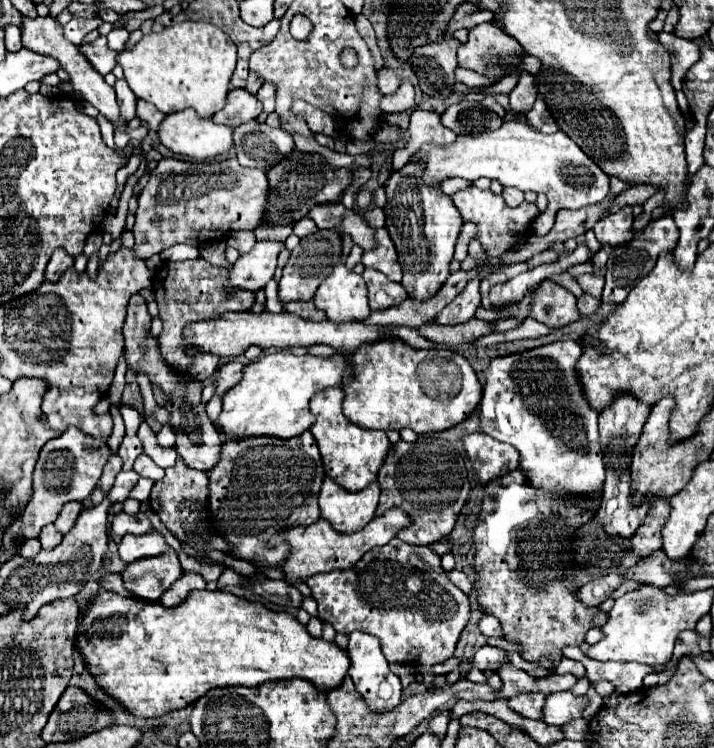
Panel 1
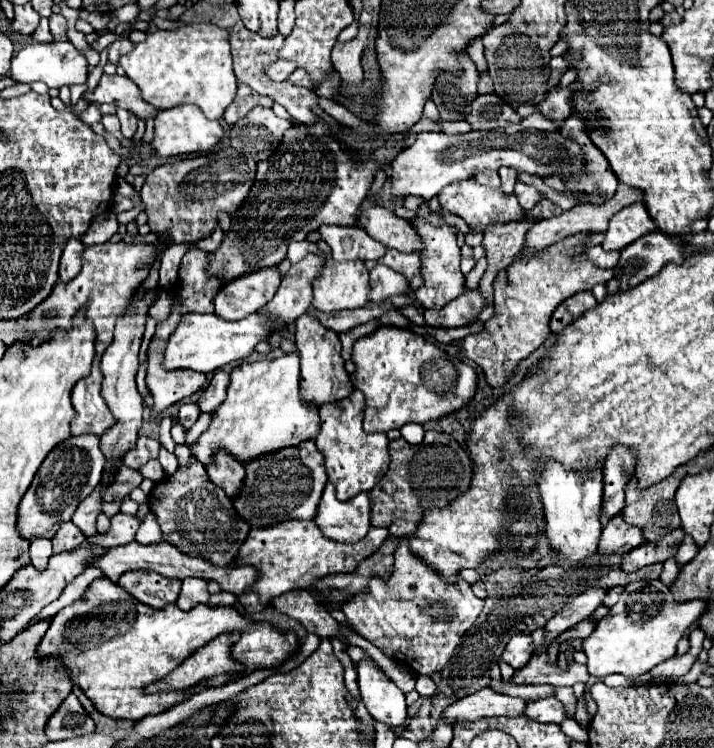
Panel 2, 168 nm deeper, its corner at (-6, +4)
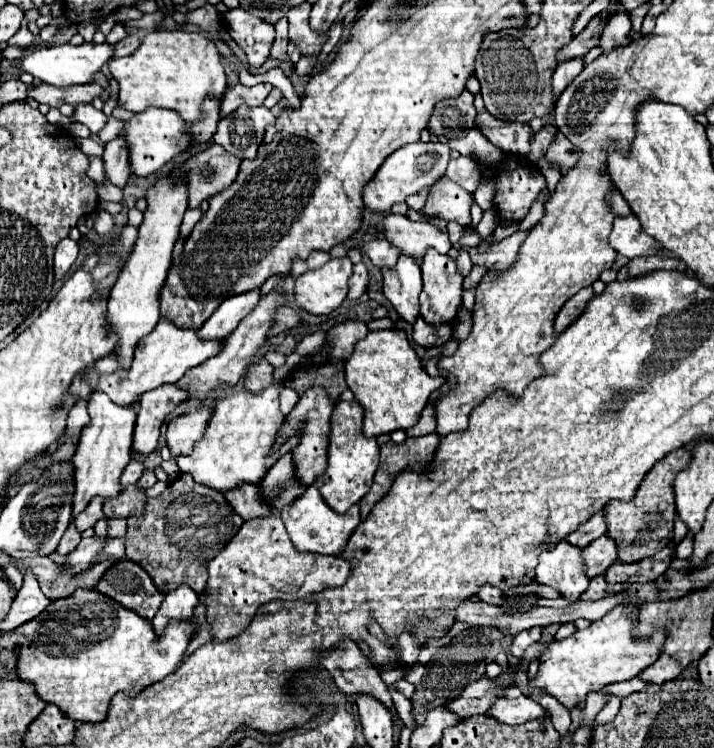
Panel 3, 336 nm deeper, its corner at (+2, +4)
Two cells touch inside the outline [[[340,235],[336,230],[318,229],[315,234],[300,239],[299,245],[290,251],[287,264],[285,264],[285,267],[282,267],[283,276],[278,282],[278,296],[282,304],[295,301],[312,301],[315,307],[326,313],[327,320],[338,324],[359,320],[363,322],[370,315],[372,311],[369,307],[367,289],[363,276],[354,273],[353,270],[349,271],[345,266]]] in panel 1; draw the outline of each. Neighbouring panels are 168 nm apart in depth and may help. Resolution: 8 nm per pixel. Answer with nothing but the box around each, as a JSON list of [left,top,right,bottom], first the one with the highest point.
[[278,229,344,304],[312,261,372,324]]

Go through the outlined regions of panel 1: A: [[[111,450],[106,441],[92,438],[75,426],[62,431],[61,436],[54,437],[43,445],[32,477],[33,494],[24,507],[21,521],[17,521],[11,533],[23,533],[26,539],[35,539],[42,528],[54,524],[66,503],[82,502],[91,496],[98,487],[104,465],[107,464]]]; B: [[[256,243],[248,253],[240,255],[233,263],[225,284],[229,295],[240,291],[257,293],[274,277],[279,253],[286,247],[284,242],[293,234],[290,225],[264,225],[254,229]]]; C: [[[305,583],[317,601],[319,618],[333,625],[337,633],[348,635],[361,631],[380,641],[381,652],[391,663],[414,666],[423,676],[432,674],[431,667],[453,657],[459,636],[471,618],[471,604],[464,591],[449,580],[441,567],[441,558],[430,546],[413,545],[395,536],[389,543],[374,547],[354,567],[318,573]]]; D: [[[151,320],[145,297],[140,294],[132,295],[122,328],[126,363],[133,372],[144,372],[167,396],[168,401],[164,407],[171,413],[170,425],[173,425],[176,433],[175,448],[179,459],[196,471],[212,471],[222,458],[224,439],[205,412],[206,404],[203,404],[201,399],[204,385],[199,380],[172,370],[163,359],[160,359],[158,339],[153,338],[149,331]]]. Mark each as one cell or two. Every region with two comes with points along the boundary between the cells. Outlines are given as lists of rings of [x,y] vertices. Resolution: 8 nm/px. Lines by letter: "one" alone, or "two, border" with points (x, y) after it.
A: one
B: two, border (256, 241), (271, 239), (283, 243)
C: one
D: one

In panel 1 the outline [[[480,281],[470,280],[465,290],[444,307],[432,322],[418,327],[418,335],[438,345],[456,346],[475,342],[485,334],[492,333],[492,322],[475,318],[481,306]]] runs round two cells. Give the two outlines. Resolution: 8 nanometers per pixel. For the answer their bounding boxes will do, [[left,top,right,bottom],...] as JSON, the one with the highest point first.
[[433,280,481,325],[416,318,492,346]]

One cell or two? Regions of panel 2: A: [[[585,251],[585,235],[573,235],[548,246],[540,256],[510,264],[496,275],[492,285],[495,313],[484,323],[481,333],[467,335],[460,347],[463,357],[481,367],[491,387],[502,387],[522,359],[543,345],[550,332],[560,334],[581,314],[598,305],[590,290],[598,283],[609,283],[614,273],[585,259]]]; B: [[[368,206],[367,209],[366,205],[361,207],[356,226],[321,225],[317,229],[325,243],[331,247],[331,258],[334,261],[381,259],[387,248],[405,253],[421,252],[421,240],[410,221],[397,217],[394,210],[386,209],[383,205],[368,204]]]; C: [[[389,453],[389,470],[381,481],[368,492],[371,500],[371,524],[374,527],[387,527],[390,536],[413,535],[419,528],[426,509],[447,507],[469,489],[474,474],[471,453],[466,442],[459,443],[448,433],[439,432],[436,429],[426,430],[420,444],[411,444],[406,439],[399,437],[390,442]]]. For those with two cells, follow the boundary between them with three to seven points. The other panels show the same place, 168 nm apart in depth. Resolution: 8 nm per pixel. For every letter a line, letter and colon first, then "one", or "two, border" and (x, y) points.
A: two, border (589, 290), (585, 289), (571, 294), (554, 309), (548, 322), (550, 331)
B: two, border (356, 226), (362, 228), (386, 248)
C: one

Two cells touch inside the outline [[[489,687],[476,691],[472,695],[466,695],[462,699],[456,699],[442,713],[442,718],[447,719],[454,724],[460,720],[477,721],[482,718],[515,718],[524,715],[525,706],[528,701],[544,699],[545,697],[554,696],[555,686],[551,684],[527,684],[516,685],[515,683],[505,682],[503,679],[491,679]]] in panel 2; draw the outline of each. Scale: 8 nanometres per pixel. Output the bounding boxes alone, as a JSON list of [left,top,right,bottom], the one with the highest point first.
[[488,679,555,701],[442,687,528,724]]

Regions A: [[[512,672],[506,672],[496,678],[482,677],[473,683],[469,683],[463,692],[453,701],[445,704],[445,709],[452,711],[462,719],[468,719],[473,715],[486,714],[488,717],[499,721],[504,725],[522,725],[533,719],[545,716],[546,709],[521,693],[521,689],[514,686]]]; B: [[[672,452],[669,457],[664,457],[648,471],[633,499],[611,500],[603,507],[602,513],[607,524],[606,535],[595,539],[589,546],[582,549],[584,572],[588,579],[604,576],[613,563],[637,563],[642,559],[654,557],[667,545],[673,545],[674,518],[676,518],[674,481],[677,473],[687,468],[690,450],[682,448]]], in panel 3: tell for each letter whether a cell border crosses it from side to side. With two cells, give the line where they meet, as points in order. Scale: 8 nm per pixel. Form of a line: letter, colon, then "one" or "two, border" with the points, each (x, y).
A: two, border (513, 686), (507, 685), (496, 696), (487, 709), (486, 714)
B: two, border (606, 533), (616, 545), (616, 561)

